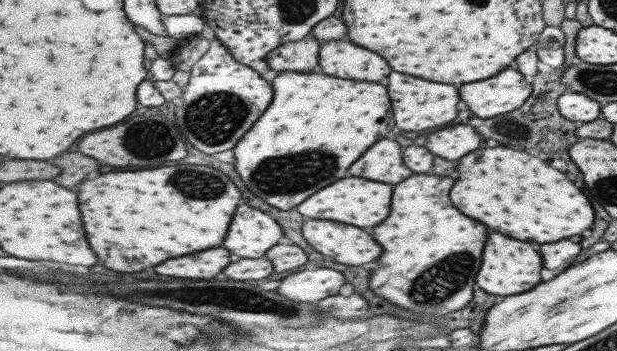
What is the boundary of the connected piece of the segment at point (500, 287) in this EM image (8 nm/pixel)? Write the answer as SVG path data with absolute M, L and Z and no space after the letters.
M493 233L491 241L487 241L483 269L479 273L477 283L491 295L517 295L517 293L531 291L533 287L543 283L541 271L543 271L543 257L531 243L515 241L501 233Z

